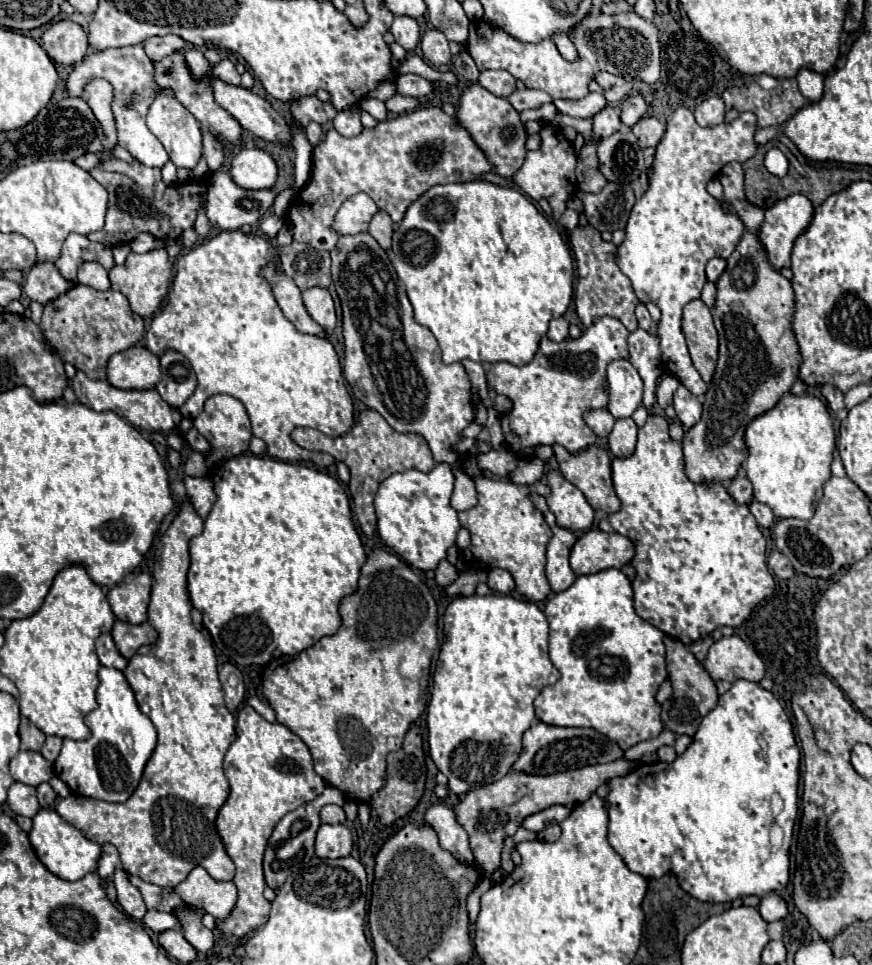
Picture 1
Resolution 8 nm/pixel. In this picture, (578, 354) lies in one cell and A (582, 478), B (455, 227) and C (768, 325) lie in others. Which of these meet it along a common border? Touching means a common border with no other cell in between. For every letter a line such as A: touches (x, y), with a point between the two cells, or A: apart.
A: touches (583, 448)
B: touches (522, 363)
C: apart

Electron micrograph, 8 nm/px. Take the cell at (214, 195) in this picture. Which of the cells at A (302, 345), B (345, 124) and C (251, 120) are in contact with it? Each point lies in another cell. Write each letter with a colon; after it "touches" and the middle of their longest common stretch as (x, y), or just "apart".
A: touches (231, 230)
B: apart
C: apart

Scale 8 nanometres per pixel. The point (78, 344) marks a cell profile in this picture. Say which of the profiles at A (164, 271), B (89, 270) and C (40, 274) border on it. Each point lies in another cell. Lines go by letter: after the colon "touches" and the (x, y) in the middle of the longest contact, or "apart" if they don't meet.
A: touches (127, 301)
B: touches (91, 287)
C: touches (58, 295)

